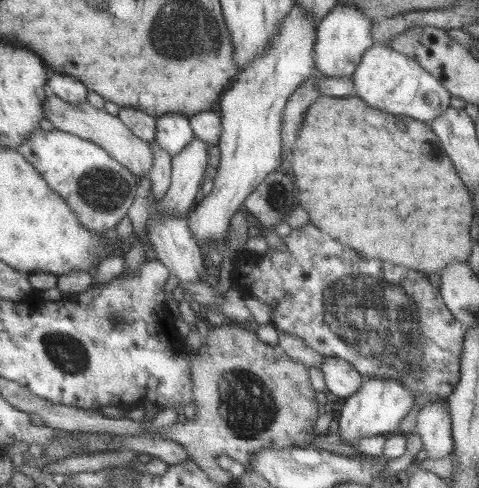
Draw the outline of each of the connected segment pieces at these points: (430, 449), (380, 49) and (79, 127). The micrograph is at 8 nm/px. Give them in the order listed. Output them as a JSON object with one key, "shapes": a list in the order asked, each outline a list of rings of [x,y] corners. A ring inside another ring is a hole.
{"shapes":[[[[445,401],[428,403],[418,412],[416,434],[420,434],[428,457],[440,459],[454,450],[452,418]]],[[[374,45],[362,54],[362,60],[352,74],[354,95],[370,107],[382,112],[428,122],[440,116],[450,107],[450,92],[434,76],[430,75],[417,60],[396,52],[386,45]]],[[[50,93],[46,101],[46,119],[51,121],[56,129],[74,133],[84,140],[94,141],[94,144],[99,144],[106,152],[110,153],[114,159],[130,169],[130,172],[136,173],[138,178],[142,176],[149,177],[150,169],[154,165],[154,150],[150,144],[141,137],[138,137],[130,127],[120,119],[108,113],[106,109],[98,109],[88,101],[83,103],[70,103],[62,97]]]]}

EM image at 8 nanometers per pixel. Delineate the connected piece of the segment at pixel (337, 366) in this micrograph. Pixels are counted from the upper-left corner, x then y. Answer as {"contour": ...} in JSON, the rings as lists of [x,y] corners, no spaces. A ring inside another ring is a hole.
{"contour":[[[324,357],[322,368],[326,389],[340,398],[352,396],[366,380],[353,364],[342,358]]]}

